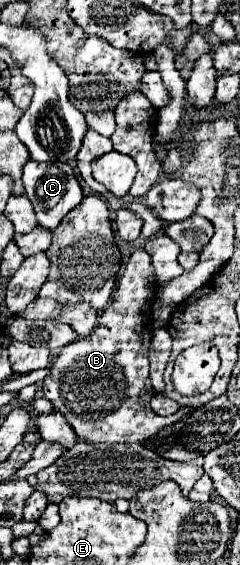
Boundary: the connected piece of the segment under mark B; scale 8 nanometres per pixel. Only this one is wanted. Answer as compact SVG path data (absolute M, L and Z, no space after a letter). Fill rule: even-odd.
M138 248L126 268L124 274L118 282L118 290L108 304L108 308L102 312L98 326L94 332L86 338L80 338L66 348L62 348L56 358L50 364L50 374L44 378L44 398L48 398L56 410L60 410L68 424L74 428L74 432L84 440L84 442L104 442L104 444L118 444L118 442L144 442L158 434L164 427L181 421L184 416L188 416L194 408L182 406L176 414L162 418L152 412L150 406L142 408L138 404L138 392L142 392L142 384L146 384L146 374L148 374L148 346L152 340L152 306L156 300L156 274L152 268L150 254L142 248Z

